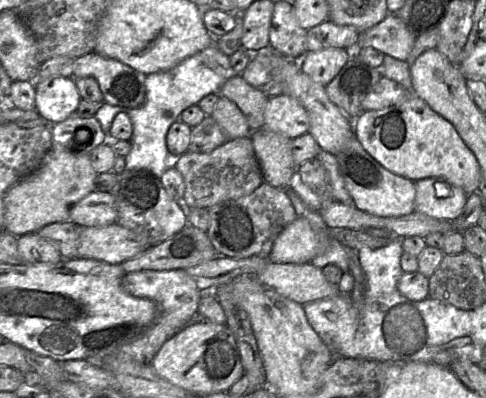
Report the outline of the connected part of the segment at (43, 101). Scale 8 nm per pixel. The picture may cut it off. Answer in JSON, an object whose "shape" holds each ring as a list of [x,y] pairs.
{"shape":[[[49,77],[35,82],[35,110],[50,124],[76,113],[81,96],[73,77]]]}

